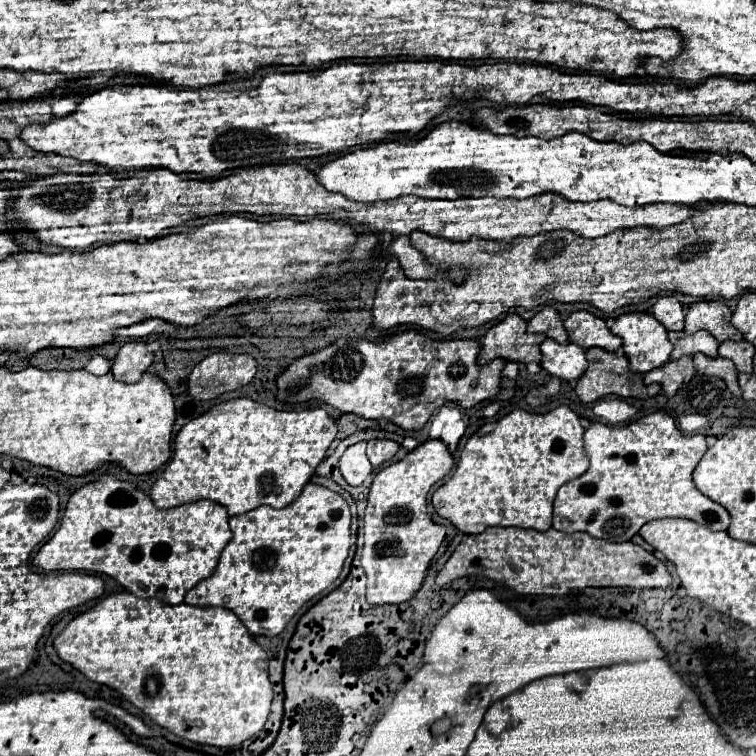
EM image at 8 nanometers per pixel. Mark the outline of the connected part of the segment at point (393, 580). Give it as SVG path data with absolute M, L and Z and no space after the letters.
M427 440L409 452L403 460L383 468L371 484L367 512L365 512L365 546L361 554L361 564L367 576L367 602L371 606L383 604L401 604L415 596L425 580L431 558L437 554L443 538L445 526L437 526L427 514L427 494L433 484L445 478L453 470L453 456L441 440Z

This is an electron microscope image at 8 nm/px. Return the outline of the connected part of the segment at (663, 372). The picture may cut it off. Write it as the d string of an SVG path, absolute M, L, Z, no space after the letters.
M683 356L679 360L669 360L665 362L663 366L647 372L643 376L645 384L661 384L663 386L663 392L667 396L673 396L683 384L687 384L695 374L695 368L693 368L693 360L691 356Z

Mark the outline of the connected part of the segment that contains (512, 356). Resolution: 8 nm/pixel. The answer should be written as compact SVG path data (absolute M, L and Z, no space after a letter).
M507 314L501 322L491 326L483 338L477 364L489 364L493 358L507 362L541 362L541 342L545 334L529 334L527 324L517 314Z

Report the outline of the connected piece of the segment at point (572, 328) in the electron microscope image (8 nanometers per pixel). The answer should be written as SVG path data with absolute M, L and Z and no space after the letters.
M577 310L565 320L565 330L569 334L569 340L573 344L579 344L581 348L603 348L609 352L615 352L621 348L621 338L611 334L605 326L605 320L593 316L587 310Z

